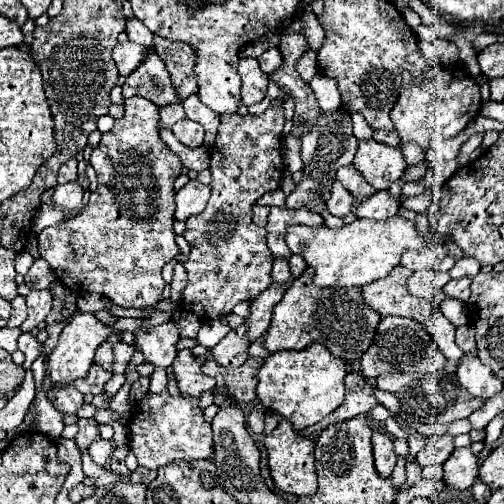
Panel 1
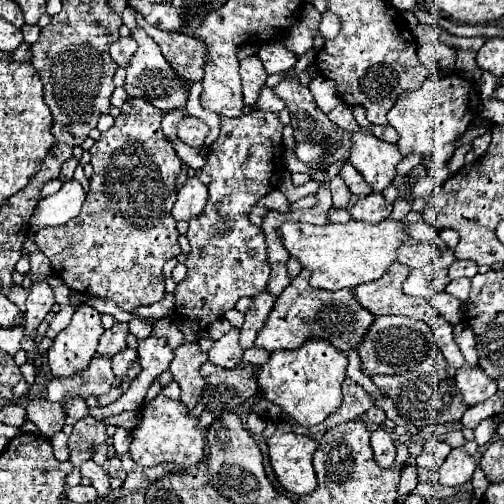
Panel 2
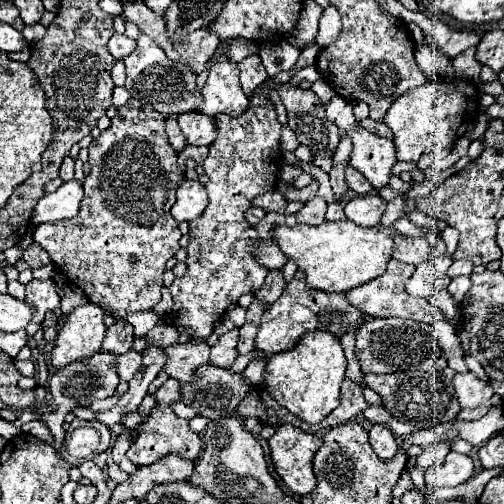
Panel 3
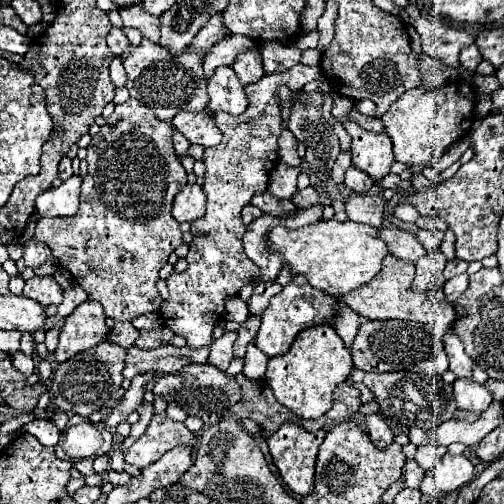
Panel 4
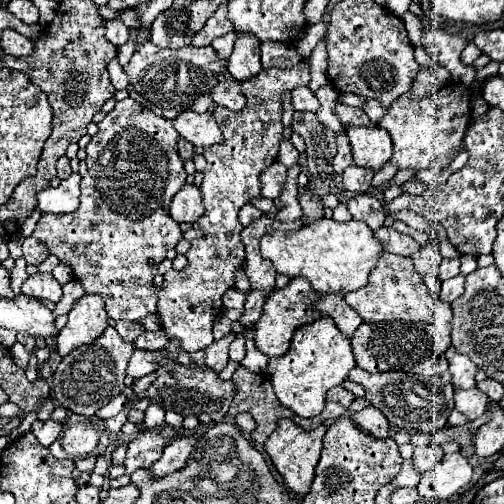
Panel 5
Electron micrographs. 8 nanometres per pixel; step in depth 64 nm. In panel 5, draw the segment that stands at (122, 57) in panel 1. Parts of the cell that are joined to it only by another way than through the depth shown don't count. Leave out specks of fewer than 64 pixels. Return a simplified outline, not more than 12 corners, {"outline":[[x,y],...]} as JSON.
{"outline":[[120,16],[106,20],[106,38],[116,48],[126,44],[130,30]]}

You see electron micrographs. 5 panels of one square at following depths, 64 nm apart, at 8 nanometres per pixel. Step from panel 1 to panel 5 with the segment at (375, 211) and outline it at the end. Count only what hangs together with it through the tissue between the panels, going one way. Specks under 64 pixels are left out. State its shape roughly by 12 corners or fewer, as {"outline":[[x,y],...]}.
{"outline":[[358,194],[346,204],[354,220],[372,230],[384,224],[382,202]]}

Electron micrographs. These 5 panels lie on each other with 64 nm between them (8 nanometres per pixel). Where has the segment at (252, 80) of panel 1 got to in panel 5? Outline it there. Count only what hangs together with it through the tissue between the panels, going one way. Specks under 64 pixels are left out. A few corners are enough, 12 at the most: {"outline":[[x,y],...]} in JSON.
{"outline":[[236,32],[228,72],[248,80],[262,70],[260,40]]}

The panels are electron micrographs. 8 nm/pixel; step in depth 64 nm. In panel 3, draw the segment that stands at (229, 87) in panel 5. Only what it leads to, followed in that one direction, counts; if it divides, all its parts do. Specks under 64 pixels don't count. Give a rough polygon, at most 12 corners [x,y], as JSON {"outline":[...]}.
{"outline":[[236,64],[210,68],[200,112],[240,116],[250,104]]}

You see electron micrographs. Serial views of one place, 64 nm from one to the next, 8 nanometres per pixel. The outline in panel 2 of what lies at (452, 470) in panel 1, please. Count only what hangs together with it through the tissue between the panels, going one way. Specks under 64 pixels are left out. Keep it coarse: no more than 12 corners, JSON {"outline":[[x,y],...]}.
{"outline":[[454,448],[438,470],[440,484],[462,486],[476,470],[464,448]]}

